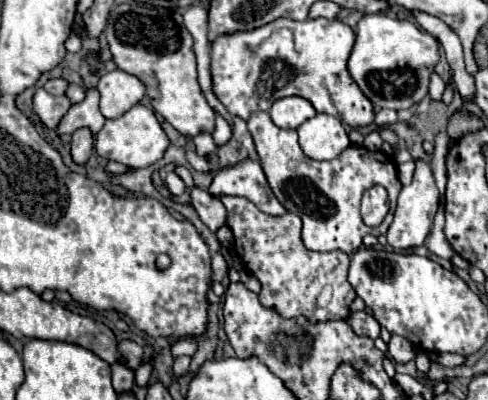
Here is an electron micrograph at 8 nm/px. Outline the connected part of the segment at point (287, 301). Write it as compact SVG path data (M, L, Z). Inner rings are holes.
M222 197L220 201L228 211L228 227L234 233L236 253L262 283L258 295L262 305L276 309L276 313L286 319L302 315L308 321L340 321L348 317L356 293L346 279L350 267L350 257L346 253L308 251L300 237L302 219L294 213L272 217L258 211L258 207L244 197ZM320 293L324 295L324 305L316 307Z

